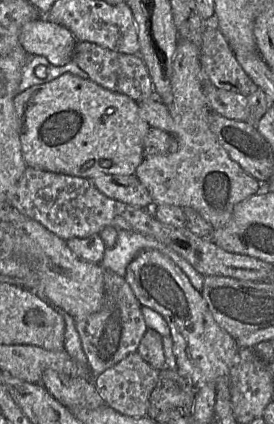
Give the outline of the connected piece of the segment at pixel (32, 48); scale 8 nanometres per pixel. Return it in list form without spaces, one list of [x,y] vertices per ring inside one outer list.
[[[44,16],[22,27],[19,42],[29,55],[44,56],[52,65],[63,66],[72,60],[77,40],[65,26]]]

